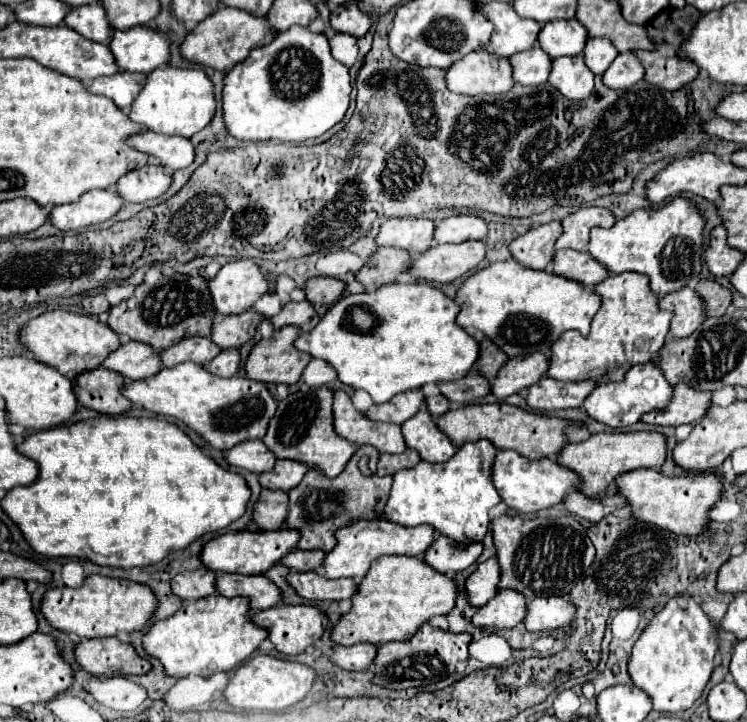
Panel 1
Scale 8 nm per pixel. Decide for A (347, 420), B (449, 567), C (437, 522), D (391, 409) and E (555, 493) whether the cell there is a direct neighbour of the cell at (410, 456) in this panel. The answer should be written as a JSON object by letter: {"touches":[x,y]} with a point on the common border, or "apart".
{"A":{"touches":[394,453]},"B":"apart","C":{"touches":[405,468]},"D":"apart","E":"apart"}

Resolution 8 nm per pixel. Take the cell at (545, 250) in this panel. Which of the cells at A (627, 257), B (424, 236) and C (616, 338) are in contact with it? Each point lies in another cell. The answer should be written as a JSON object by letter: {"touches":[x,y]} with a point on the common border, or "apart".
{"A":"apart","B":"apart","C":"apart"}

